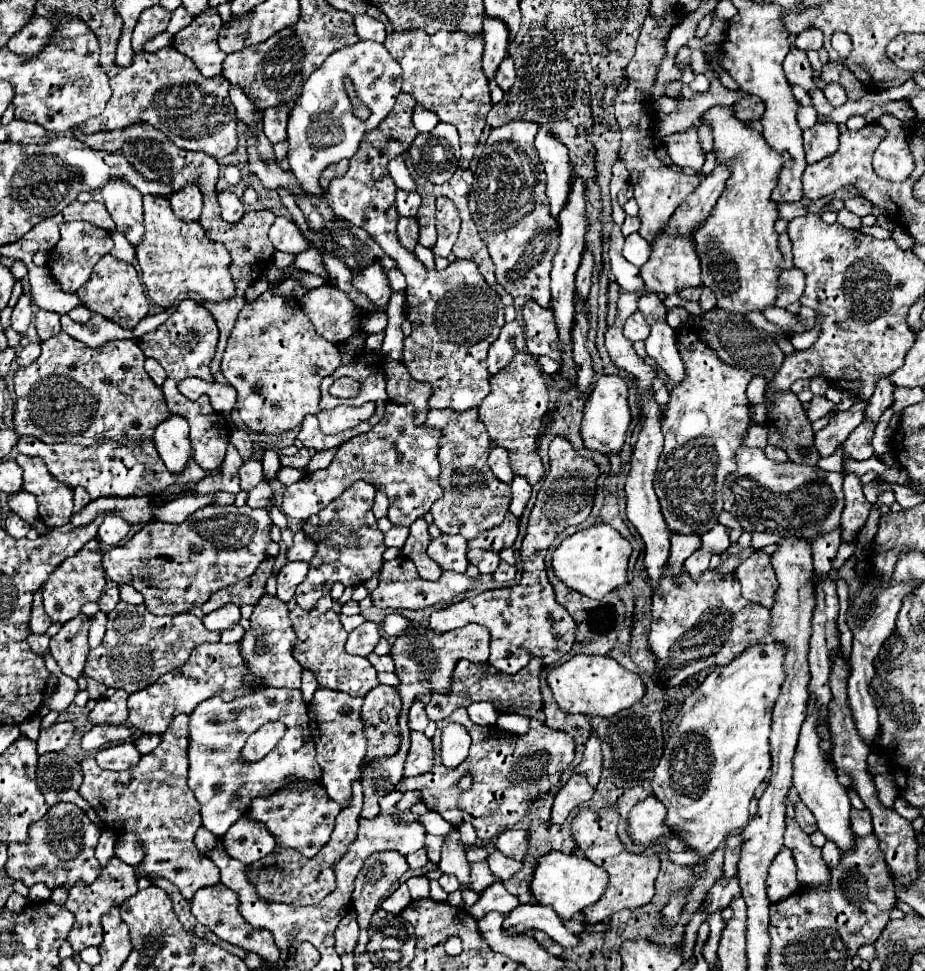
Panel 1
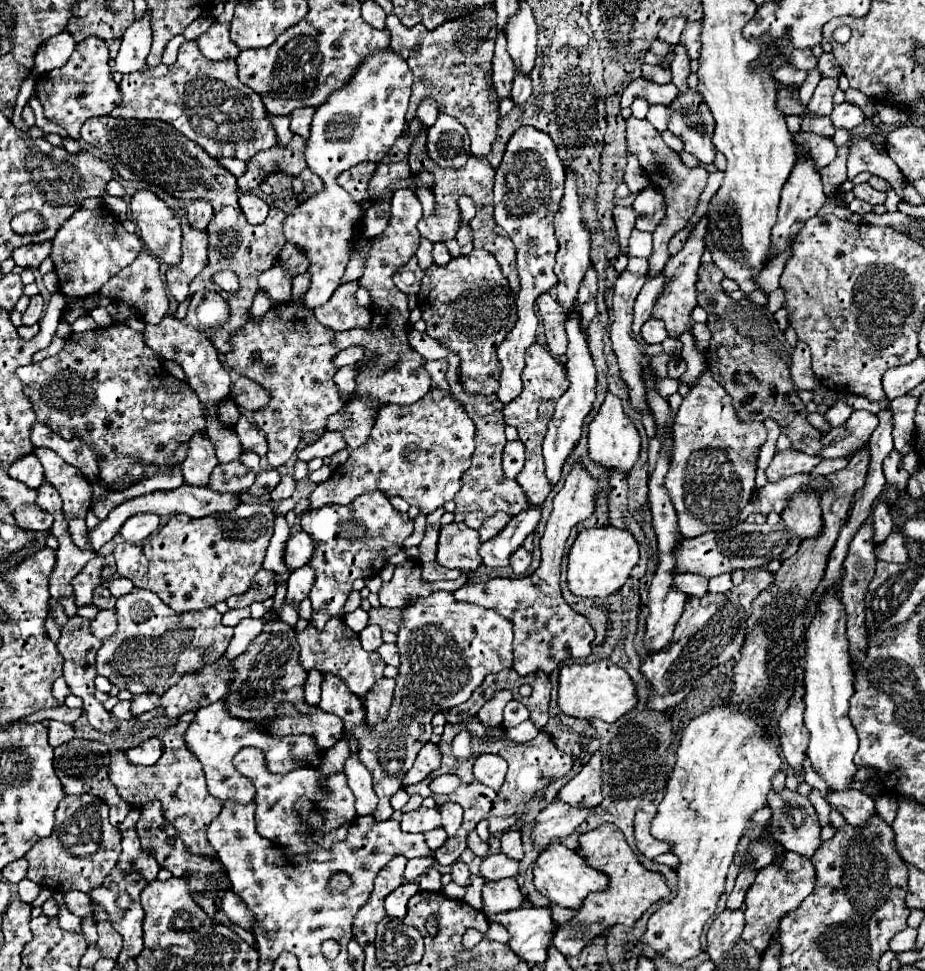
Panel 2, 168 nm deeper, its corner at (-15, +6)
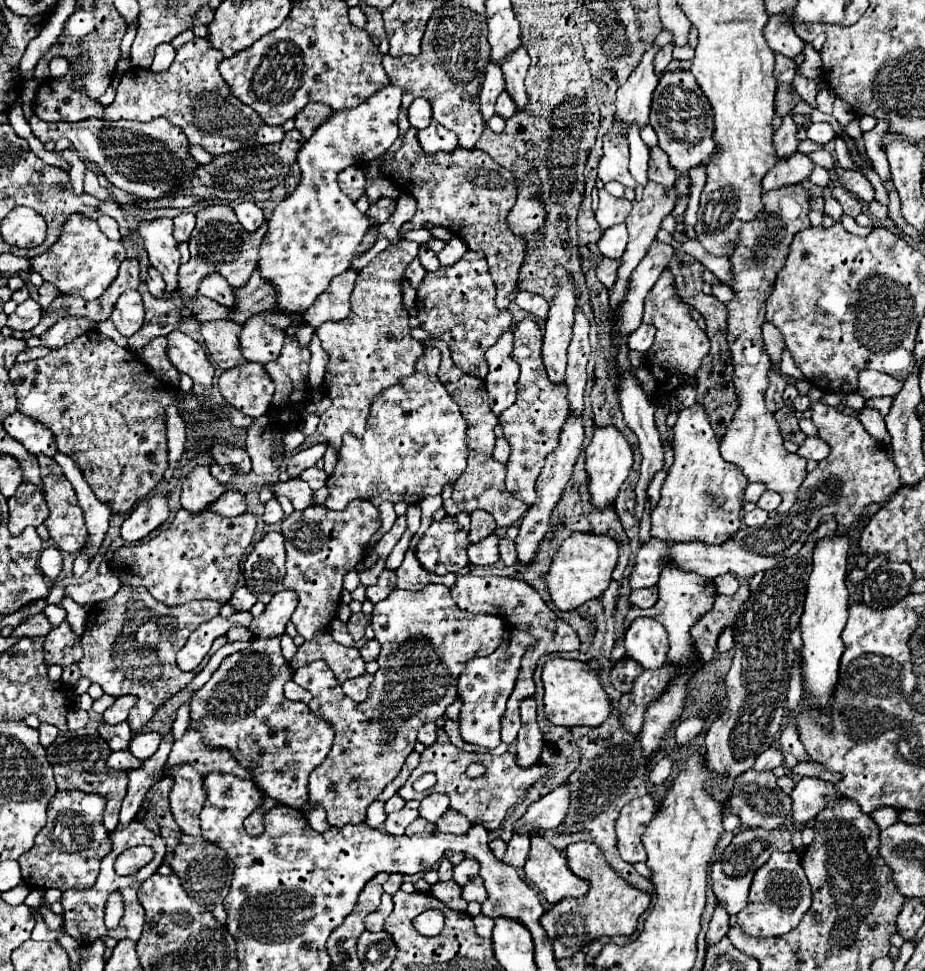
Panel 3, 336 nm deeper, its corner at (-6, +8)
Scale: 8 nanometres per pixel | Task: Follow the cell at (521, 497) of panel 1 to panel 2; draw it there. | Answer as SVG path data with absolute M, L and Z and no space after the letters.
M529 506L529 510L525 510L523 514L517 514L507 524L507 528L503 528L495 538L481 544L479 556L483 558L483 564L491 566L491 568L509 566L511 554L537 528L539 520L541 520L541 510L535 506Z

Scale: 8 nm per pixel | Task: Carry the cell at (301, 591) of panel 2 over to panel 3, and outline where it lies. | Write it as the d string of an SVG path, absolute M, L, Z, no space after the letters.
M290 590L278 592L268 604L266 610L256 616L250 624L250 632L256 638L270 638L270 636L282 636L286 622L290 620L294 608L298 604L298 594Z

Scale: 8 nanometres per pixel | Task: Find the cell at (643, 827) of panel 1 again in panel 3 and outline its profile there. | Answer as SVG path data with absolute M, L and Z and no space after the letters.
M650 794L642 798L630 800L616 822L616 834L618 834L618 850L620 856L630 862L644 862L646 860L646 850L640 842L640 824L648 824L648 820L654 816L656 804Z

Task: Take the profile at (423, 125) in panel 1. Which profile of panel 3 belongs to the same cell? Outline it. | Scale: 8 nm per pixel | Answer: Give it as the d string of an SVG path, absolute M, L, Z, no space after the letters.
M424 98L414 100L414 102L410 104L410 108L408 108L408 120L410 120L410 124L412 124L414 128L418 128L418 130L426 128L426 126L430 124L430 120L432 120L432 110L430 110L428 100L424 100Z

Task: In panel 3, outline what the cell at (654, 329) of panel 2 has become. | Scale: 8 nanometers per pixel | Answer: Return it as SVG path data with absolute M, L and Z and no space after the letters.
M640 324L628 338L628 346L632 350L640 350L640 352L646 352L652 342L654 342L654 326L648 326L648 324Z

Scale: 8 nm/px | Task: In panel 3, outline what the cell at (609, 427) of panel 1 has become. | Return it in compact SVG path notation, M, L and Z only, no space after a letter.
M596 426L592 442L586 448L586 472L590 476L588 490L592 496L592 504L598 508L612 504L618 496L620 486L628 478L630 468L632 468L632 448L626 436L614 426Z

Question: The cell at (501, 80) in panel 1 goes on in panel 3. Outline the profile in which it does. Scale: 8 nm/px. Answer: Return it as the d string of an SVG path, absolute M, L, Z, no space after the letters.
M502 92L498 96L498 102L496 102L496 114L502 116L502 118L510 118L510 116L514 116L514 112L516 112L514 100L510 100L508 92Z

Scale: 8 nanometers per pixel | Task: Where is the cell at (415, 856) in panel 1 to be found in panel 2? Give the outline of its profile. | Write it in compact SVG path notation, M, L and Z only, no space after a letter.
M415 858L415 860L409 860L407 862L407 868L403 872L403 880L405 882L415 882L421 874L425 874L425 870L433 864L435 860L433 858Z

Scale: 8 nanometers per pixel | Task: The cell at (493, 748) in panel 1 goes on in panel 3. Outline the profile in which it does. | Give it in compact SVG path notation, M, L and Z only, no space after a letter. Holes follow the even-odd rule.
M440 726L438 728L438 736L436 736L436 742L426 748L422 752L422 758L420 758L420 764L418 768L410 774L410 778L406 780L406 784L398 790L398 794L404 798L404 800L416 800L416 796L424 796L424 794L418 794L414 792L412 788L412 782L422 776L422 772L432 772L436 774L438 782L436 786L432 788L432 792L440 792L440 794L448 794L450 798L450 808L454 812L460 812L464 814L472 824L482 824L486 830L496 830L508 810L524 796L524 792L536 782L540 780L544 774L546 774L546 764L538 762L534 764L534 768L518 768L518 758L512 754L512 752L506 752L502 756L492 756L492 754L474 754L474 752L464 752L464 750L458 750L448 734L444 732L444 728ZM470 762L480 762L486 766L486 774L480 776L480 778L466 778L464 776L464 770Z

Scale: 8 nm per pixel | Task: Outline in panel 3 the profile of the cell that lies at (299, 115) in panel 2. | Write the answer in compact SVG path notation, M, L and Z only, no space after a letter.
M306 104L306 108L302 108L302 112L298 112L298 116L294 116L296 122L296 130L302 132L304 138L310 138L314 134L314 130L326 120L326 116L330 116L332 110L326 104Z

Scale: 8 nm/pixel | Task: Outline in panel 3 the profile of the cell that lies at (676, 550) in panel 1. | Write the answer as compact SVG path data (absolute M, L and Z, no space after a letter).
M654 586L654 588L640 588L640 590L634 590L632 594L630 594L630 602L634 604L634 606L638 606L638 608L650 608L650 606L654 606L656 604L656 600L658 600L658 588Z

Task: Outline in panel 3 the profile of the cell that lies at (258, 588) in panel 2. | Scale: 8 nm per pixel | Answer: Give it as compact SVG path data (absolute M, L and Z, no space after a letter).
M240 586L240 588L234 592L234 596L230 598L230 606L232 606L234 610L250 610L256 602L258 602L256 596L254 596L246 586Z

